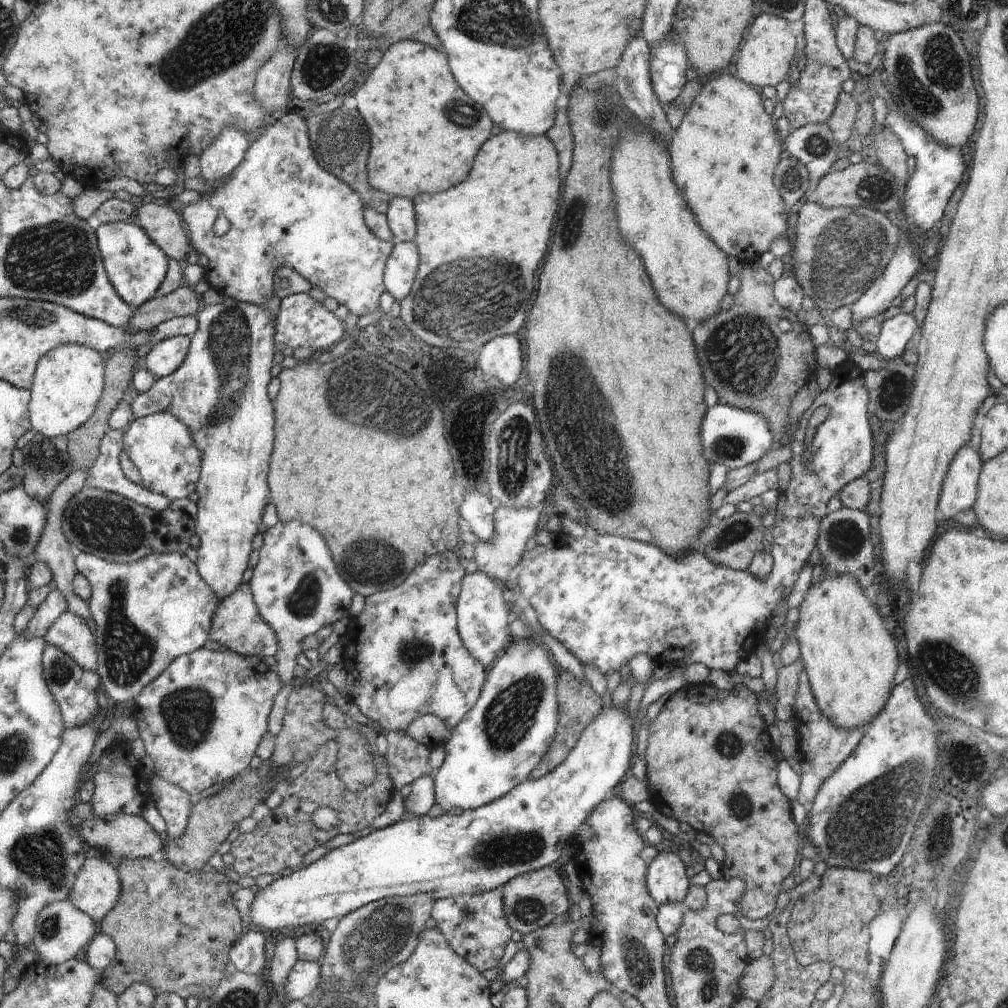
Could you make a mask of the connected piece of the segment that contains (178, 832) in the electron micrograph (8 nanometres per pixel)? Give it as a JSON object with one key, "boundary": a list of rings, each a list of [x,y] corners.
{"boundary":[[[156,774],[148,778],[152,803],[168,827],[165,835],[170,837],[170,840],[180,838],[186,829],[188,814],[195,799],[192,799],[184,790],[180,790],[178,786],[164,782]]]}

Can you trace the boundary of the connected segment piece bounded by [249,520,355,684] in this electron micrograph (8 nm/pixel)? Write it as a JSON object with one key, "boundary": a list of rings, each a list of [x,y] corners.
{"boundary":[[[292,520],[286,524],[280,522],[278,526],[268,528],[262,535],[263,545],[258,550],[259,562],[254,568],[254,576],[249,586],[258,615],[270,626],[278,642],[278,650],[274,656],[276,660],[274,670],[280,676],[282,684],[291,684],[292,678],[295,678],[294,667],[297,665],[297,656],[304,651],[301,647],[302,642],[308,636],[316,635],[325,626],[333,626],[335,622],[348,616],[348,608],[355,593],[340,578],[324,538],[314,528]]]}

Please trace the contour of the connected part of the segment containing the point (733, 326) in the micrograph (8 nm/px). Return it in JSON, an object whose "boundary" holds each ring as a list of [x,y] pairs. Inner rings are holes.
{"boundary":[[[759,263],[743,264],[734,305],[728,312],[720,312],[712,320],[698,324],[694,330],[694,342],[702,374],[708,378],[708,386],[716,390],[718,400],[722,402],[724,394],[724,404],[762,414],[770,424],[774,436],[772,449],[776,450],[782,447],[790,418],[788,410],[794,397],[815,377],[819,365],[814,358],[816,347],[808,328],[800,323],[797,314],[778,304],[774,296],[773,277]],[[783,318],[792,323],[790,332],[782,332],[778,327]]]}

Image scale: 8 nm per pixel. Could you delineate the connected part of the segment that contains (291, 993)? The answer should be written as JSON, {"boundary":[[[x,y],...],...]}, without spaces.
{"boundary":[[[300,961],[296,964],[290,974],[286,976],[286,984],[284,984],[284,994],[287,1000],[303,1001],[304,997],[310,996],[321,980],[321,966],[319,962]]]}

